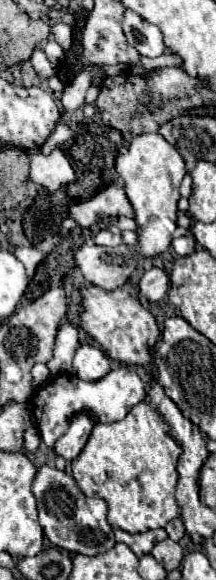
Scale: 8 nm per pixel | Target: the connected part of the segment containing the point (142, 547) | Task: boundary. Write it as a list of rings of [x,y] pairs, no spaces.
[[[164,528],[148,530],[141,534],[128,534],[124,530],[116,530],[114,534],[116,534],[116,542],[124,542],[138,558],[144,554],[150,554],[150,550],[154,548],[157,542],[168,537]]]

